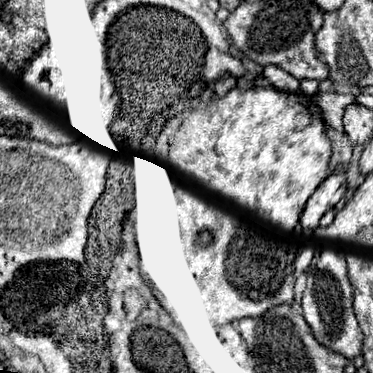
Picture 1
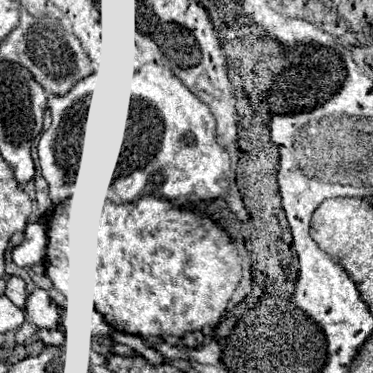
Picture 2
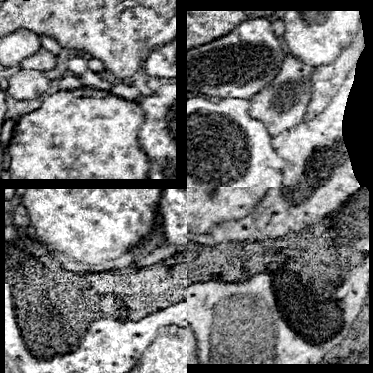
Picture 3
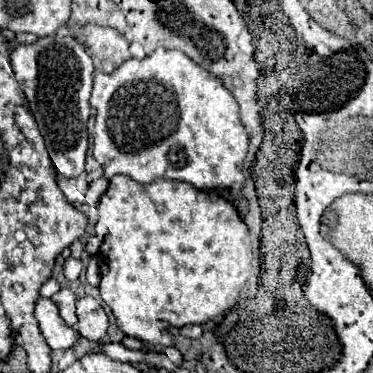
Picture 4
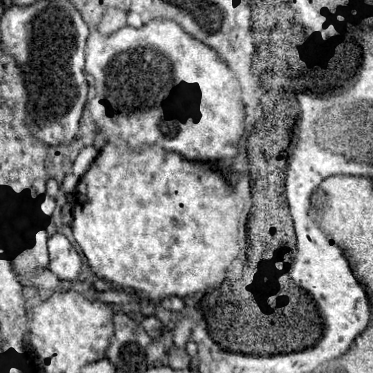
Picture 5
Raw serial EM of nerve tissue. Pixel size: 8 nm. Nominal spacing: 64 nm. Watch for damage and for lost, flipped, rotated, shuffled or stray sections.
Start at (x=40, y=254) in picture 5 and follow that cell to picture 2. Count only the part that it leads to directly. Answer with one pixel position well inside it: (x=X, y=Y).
(x=16, y=292)

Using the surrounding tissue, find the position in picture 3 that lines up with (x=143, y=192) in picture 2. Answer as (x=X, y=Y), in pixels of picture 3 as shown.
(x=150, y=157)

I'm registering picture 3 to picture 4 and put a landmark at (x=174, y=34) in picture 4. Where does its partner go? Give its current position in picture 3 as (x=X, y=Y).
(x=298, y=172)

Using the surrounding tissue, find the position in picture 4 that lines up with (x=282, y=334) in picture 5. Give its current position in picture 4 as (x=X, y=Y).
(x=302, y=356)

